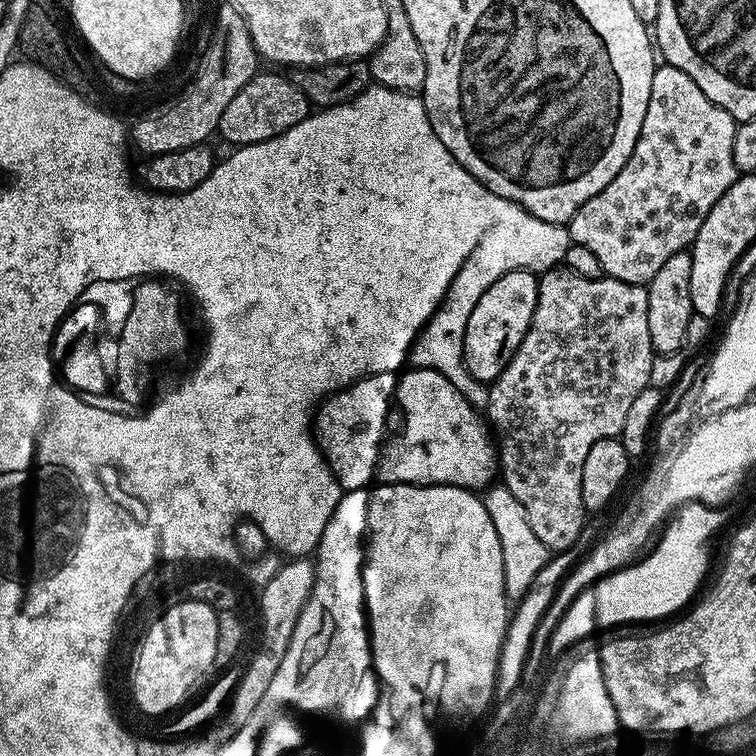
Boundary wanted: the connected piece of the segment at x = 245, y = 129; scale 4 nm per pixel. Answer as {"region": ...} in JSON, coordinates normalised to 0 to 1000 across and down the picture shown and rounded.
{"region":[[[345,94],[315,124],[310,124],[310,135],[299,140],[299,151],[294,151],[290,179],[296,179],[307,193],[340,190],[348,185],[362,183],[384,167],[394,167],[399,156],[410,151],[410,139],[405,124],[385,104],[364,101],[360,95]]]}

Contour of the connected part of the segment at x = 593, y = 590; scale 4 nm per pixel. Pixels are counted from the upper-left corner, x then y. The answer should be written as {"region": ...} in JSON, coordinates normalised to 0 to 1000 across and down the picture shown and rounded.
{"region":[[[933,665],[903,668],[897,677],[899,688],[892,689],[880,701],[873,716],[866,716],[868,726],[853,741],[843,739],[829,750],[790,767],[767,784],[731,833],[724,861],[730,865],[746,862],[761,847],[780,840],[792,827],[831,825],[835,820],[868,820],[872,815],[888,816],[898,811],[917,792],[914,788],[937,757],[937,718],[958,693],[956,675],[956,671]]]}

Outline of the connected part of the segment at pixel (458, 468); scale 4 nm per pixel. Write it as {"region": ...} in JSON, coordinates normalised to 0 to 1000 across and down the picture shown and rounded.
{"region":[[[540,487],[528,492],[507,492],[464,508],[462,513],[452,513],[439,520],[431,529],[425,529],[415,546],[415,575],[429,610],[437,616],[451,647],[485,646],[499,640],[594,640],[607,646],[640,648],[657,634],[659,630],[659,593],[653,586],[652,573],[643,560],[642,552],[630,546],[630,540],[614,525],[615,520],[595,500],[590,500],[573,487]]]}

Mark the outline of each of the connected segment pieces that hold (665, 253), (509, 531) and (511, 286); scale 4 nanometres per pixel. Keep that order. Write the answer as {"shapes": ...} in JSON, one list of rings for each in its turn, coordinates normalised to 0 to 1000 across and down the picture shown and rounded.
{"shapes":[[[[885,85],[869,89],[865,103],[860,108],[860,135],[854,140],[854,156],[849,156],[849,172],[844,177],[844,188],[839,193],[828,220],[823,220],[823,225],[817,225],[812,241],[807,241],[807,246],[802,246],[802,251],[786,257],[786,262],[780,262],[780,267],[775,267],[775,272],[770,272],[762,279],[759,288],[749,298],[751,313],[759,323],[775,325],[775,331],[782,331],[790,339],[791,347],[796,347],[800,366],[821,370],[829,376],[856,377],[857,372],[865,368],[865,362],[870,362],[870,357],[876,357],[877,349],[885,341],[906,332],[914,324],[929,294],[934,294],[934,283],[939,283],[939,278],[944,278],[944,267],[950,267],[950,262],[955,262],[955,257],[960,257],[960,251],[966,251],[966,246],[971,246],[976,231],[971,220],[971,177],[975,163],[976,160],[966,149],[955,146],[955,140],[939,135],[939,130],[934,130],[934,124],[929,124],[929,119],[923,119],[923,108],[918,108],[918,103],[913,103],[913,98],[902,98],[902,93]]],[[[656,640],[644,647],[640,668],[649,689],[653,690],[653,701],[659,705],[660,721],[664,724],[667,779],[673,795],[687,796],[697,787],[712,758],[726,743],[729,726],[713,716],[696,685],[694,671],[665,640]]],[[[697,357],[671,360],[659,368],[632,394],[632,405],[622,410],[622,426],[616,426],[614,443],[614,483],[619,485],[619,496],[626,504],[649,505],[669,489],[675,474],[690,458],[690,447],[696,447],[696,437],[701,437],[701,426],[706,421],[706,405],[712,405],[710,361]]]]}

